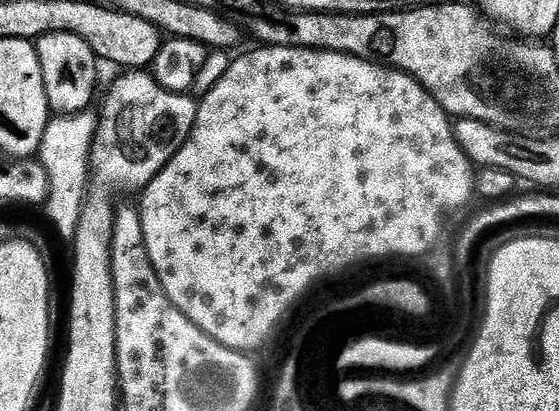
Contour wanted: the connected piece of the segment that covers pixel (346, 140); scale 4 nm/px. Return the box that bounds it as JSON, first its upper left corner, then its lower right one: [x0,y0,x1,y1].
[138,44,474,352]

